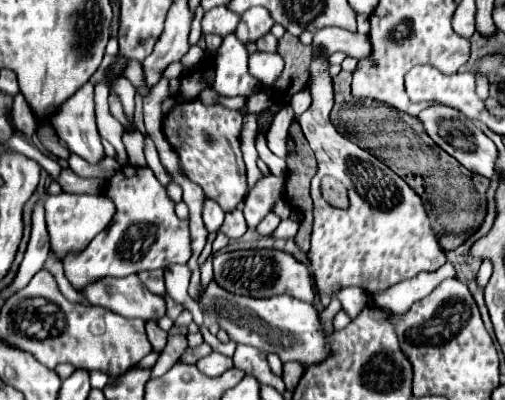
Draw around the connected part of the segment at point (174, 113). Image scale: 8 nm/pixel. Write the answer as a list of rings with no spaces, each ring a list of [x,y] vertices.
[[[198,99],[184,101],[176,105],[164,119],[162,131],[178,153],[180,165],[190,181],[200,185],[206,197],[214,199],[222,211],[232,211],[246,197],[246,171],[242,163],[240,151],[240,129],[242,115],[238,111],[230,111],[226,107],[214,105],[206,107]]]

